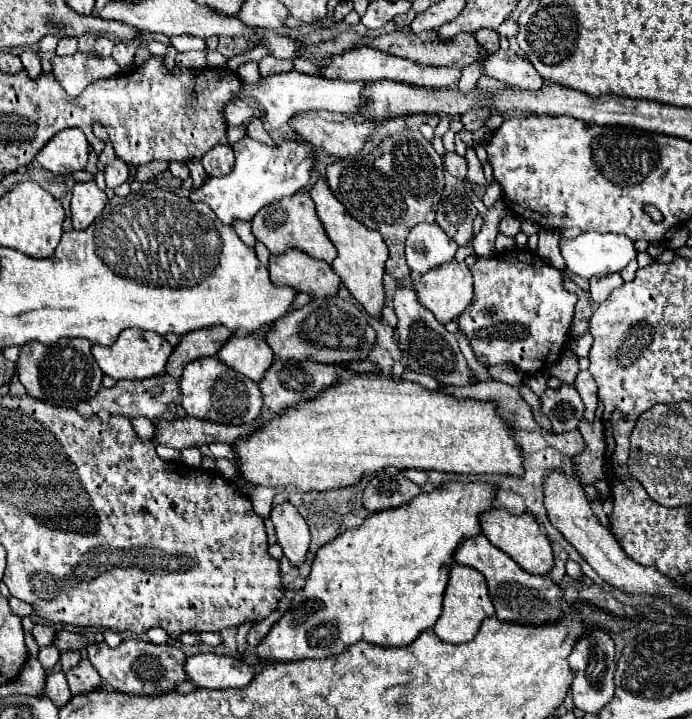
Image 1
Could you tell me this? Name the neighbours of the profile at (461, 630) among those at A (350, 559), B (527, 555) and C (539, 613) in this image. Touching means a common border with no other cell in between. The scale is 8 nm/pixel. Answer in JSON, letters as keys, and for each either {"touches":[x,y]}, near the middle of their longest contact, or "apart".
{"A":{"touches":[443,595]},"B":"apart","C":{"touches":[486,583]}}

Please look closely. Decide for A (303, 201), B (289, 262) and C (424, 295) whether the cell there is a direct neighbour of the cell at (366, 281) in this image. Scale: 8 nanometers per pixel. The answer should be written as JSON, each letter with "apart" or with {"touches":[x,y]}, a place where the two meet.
{"A":{"touches":[323,226]},"B":{"touches":[337,273]},"C":"apart"}

